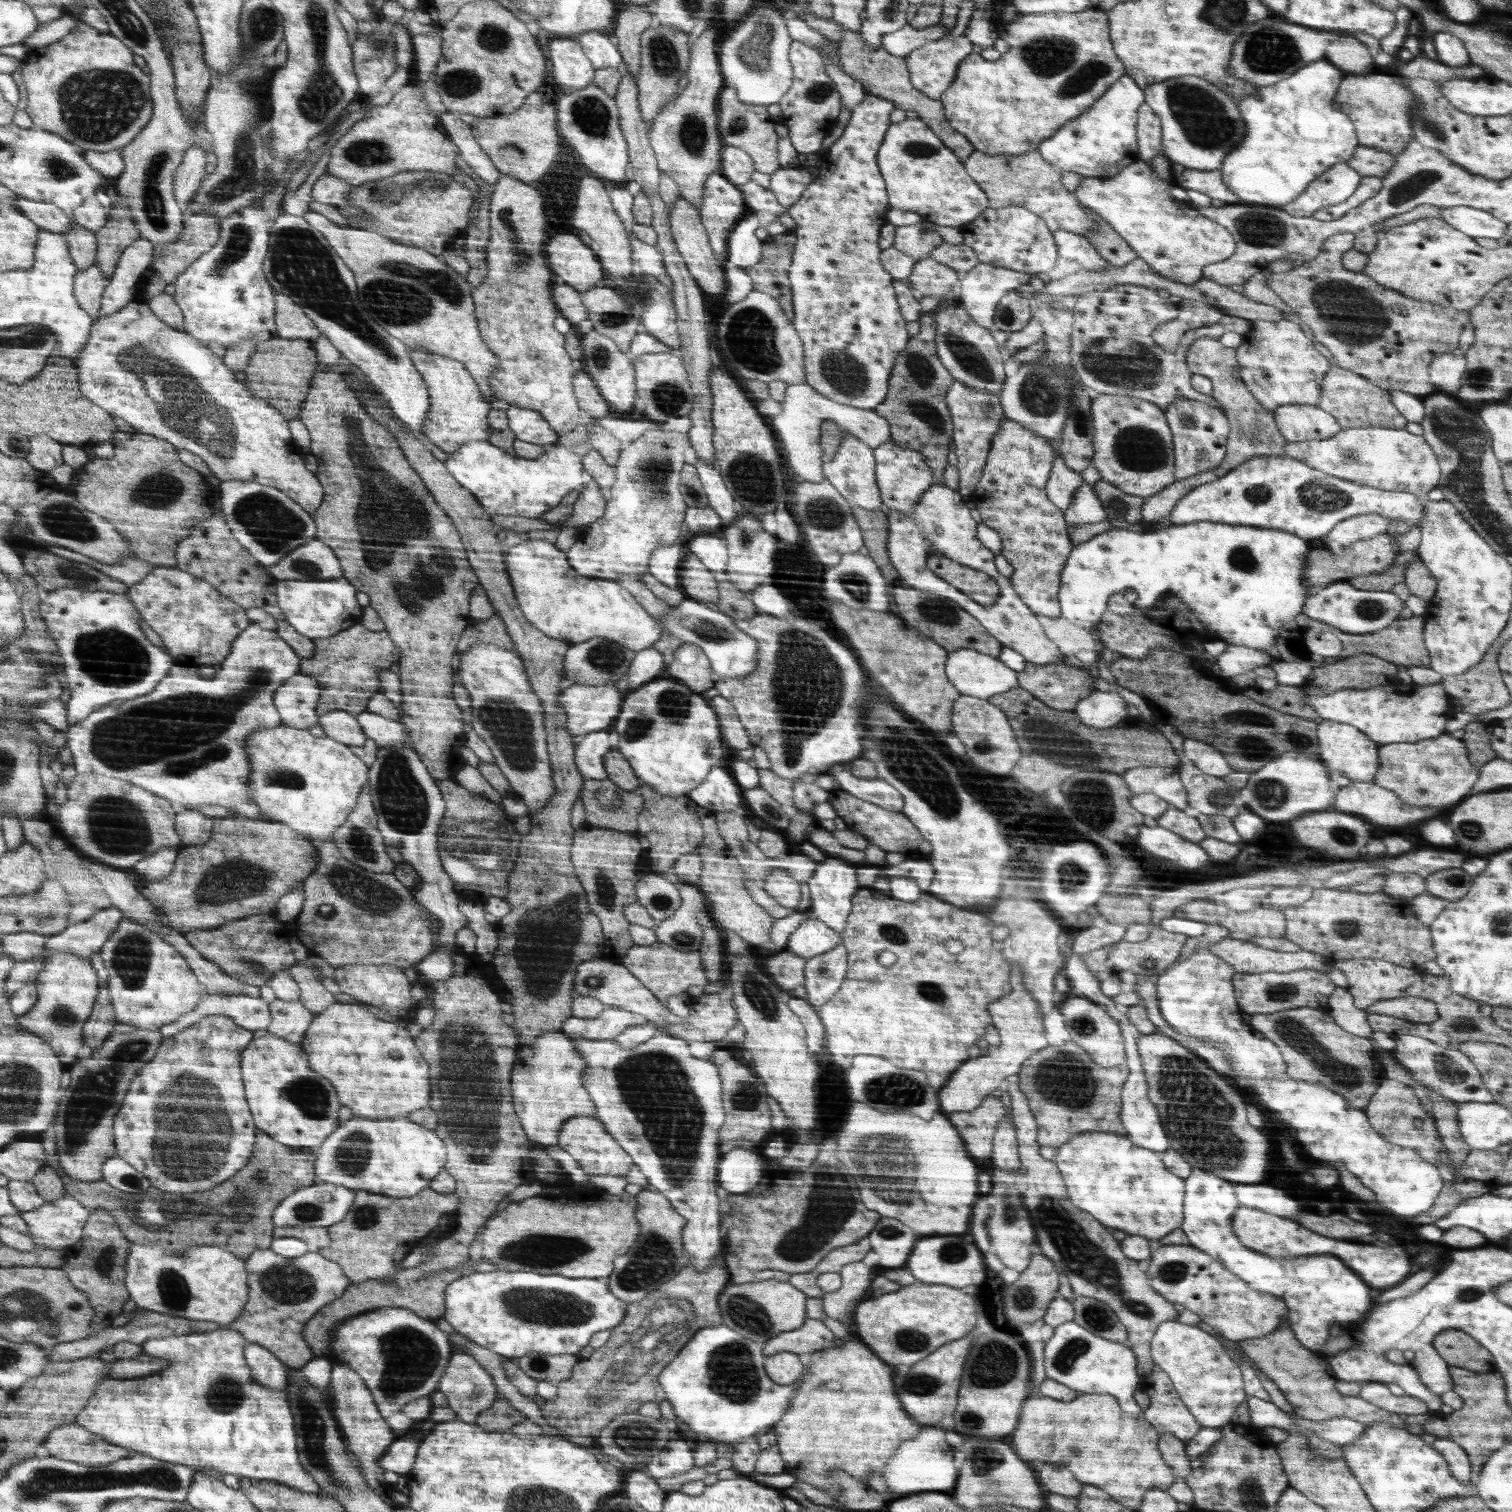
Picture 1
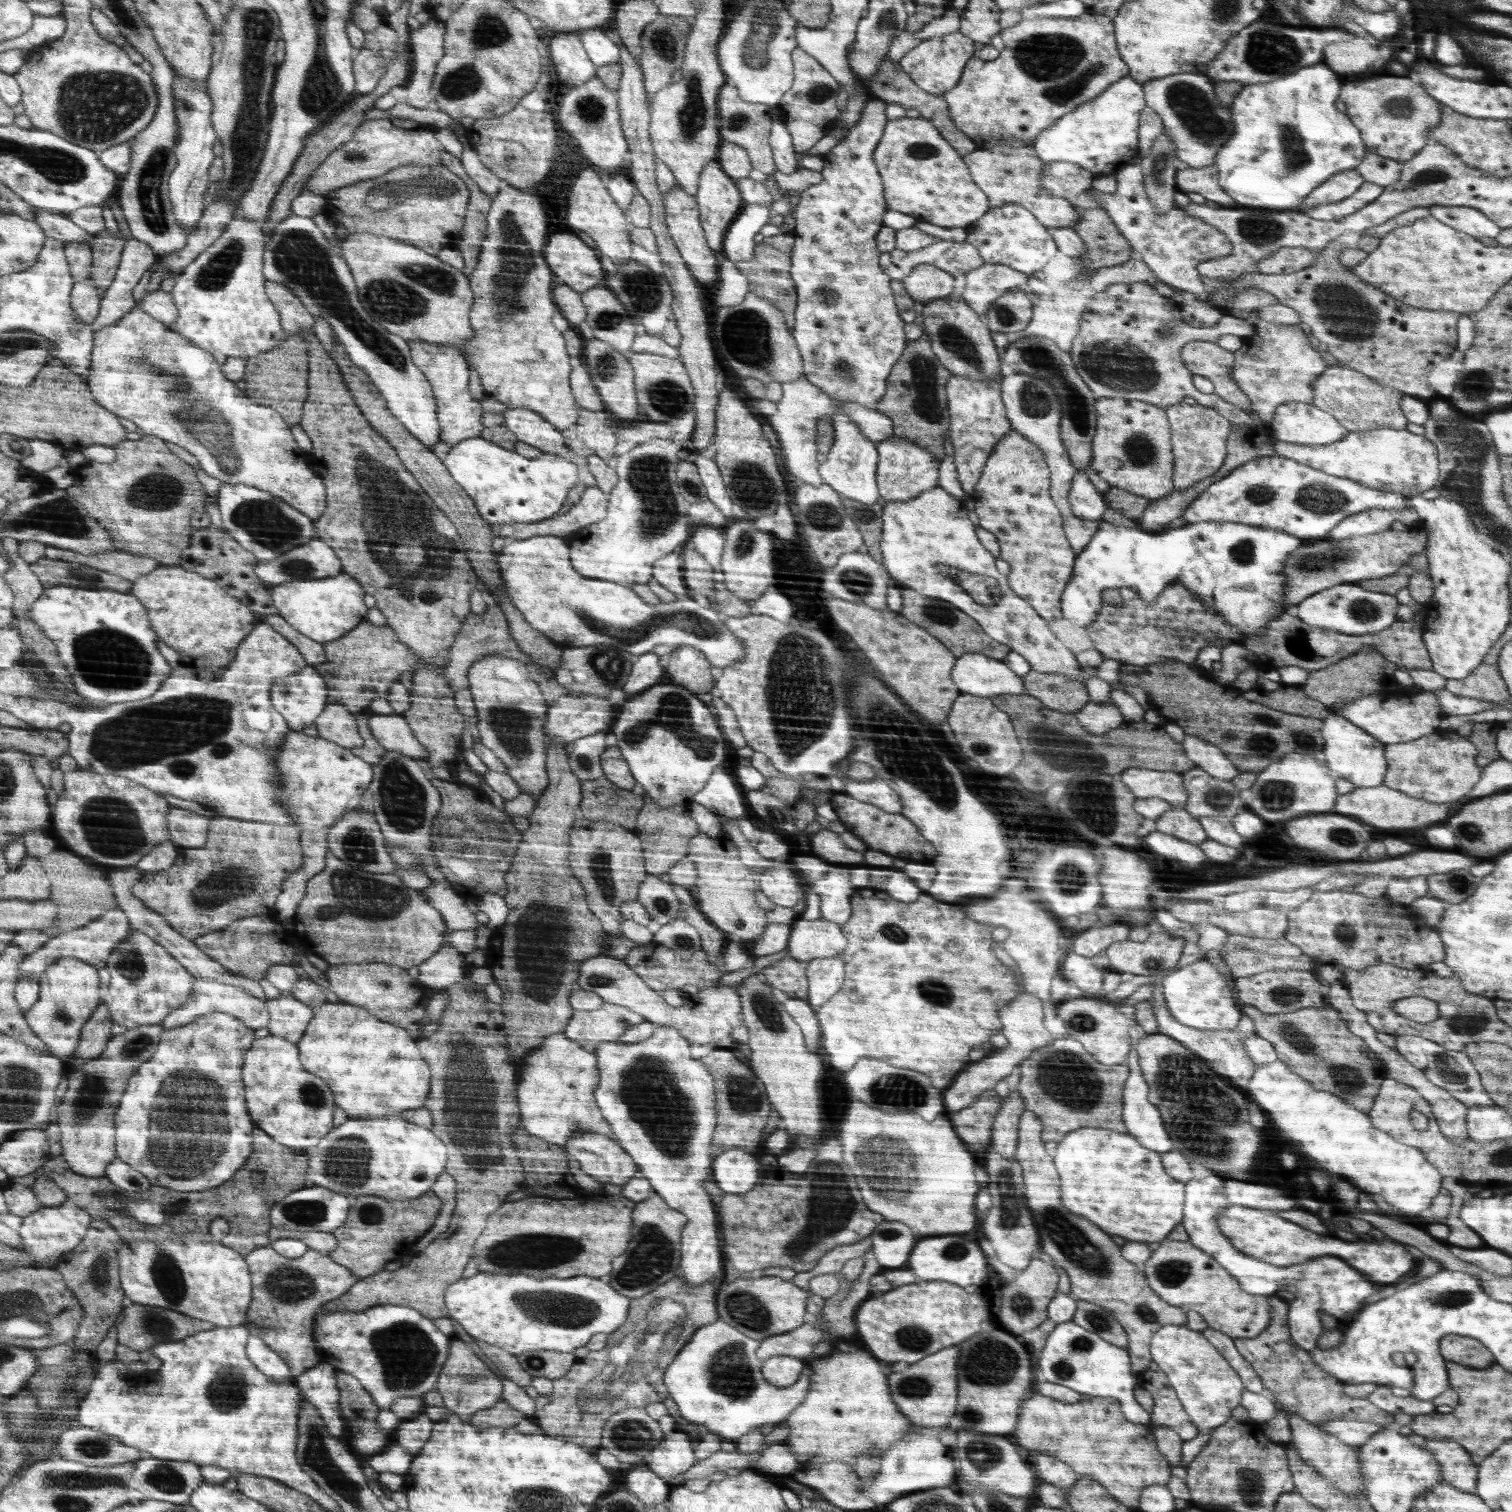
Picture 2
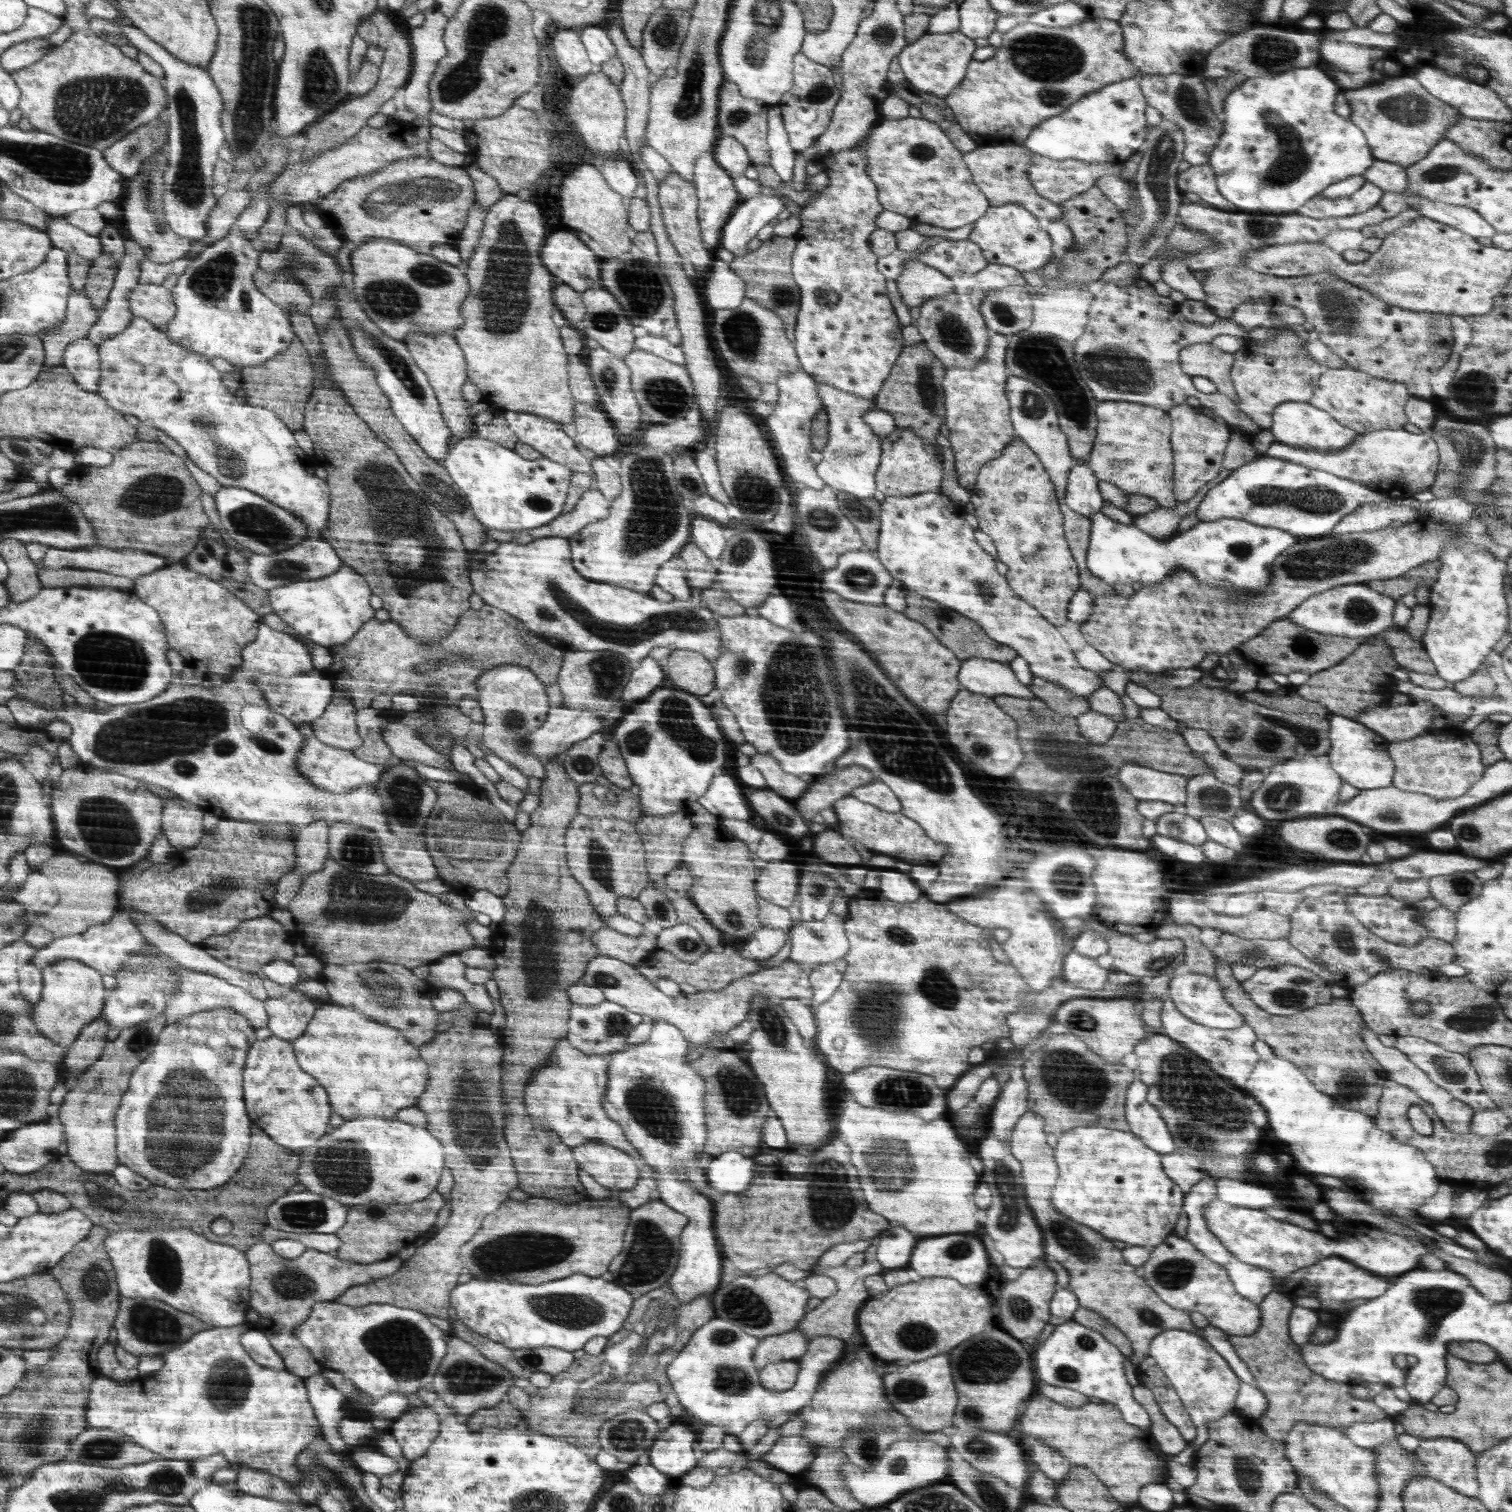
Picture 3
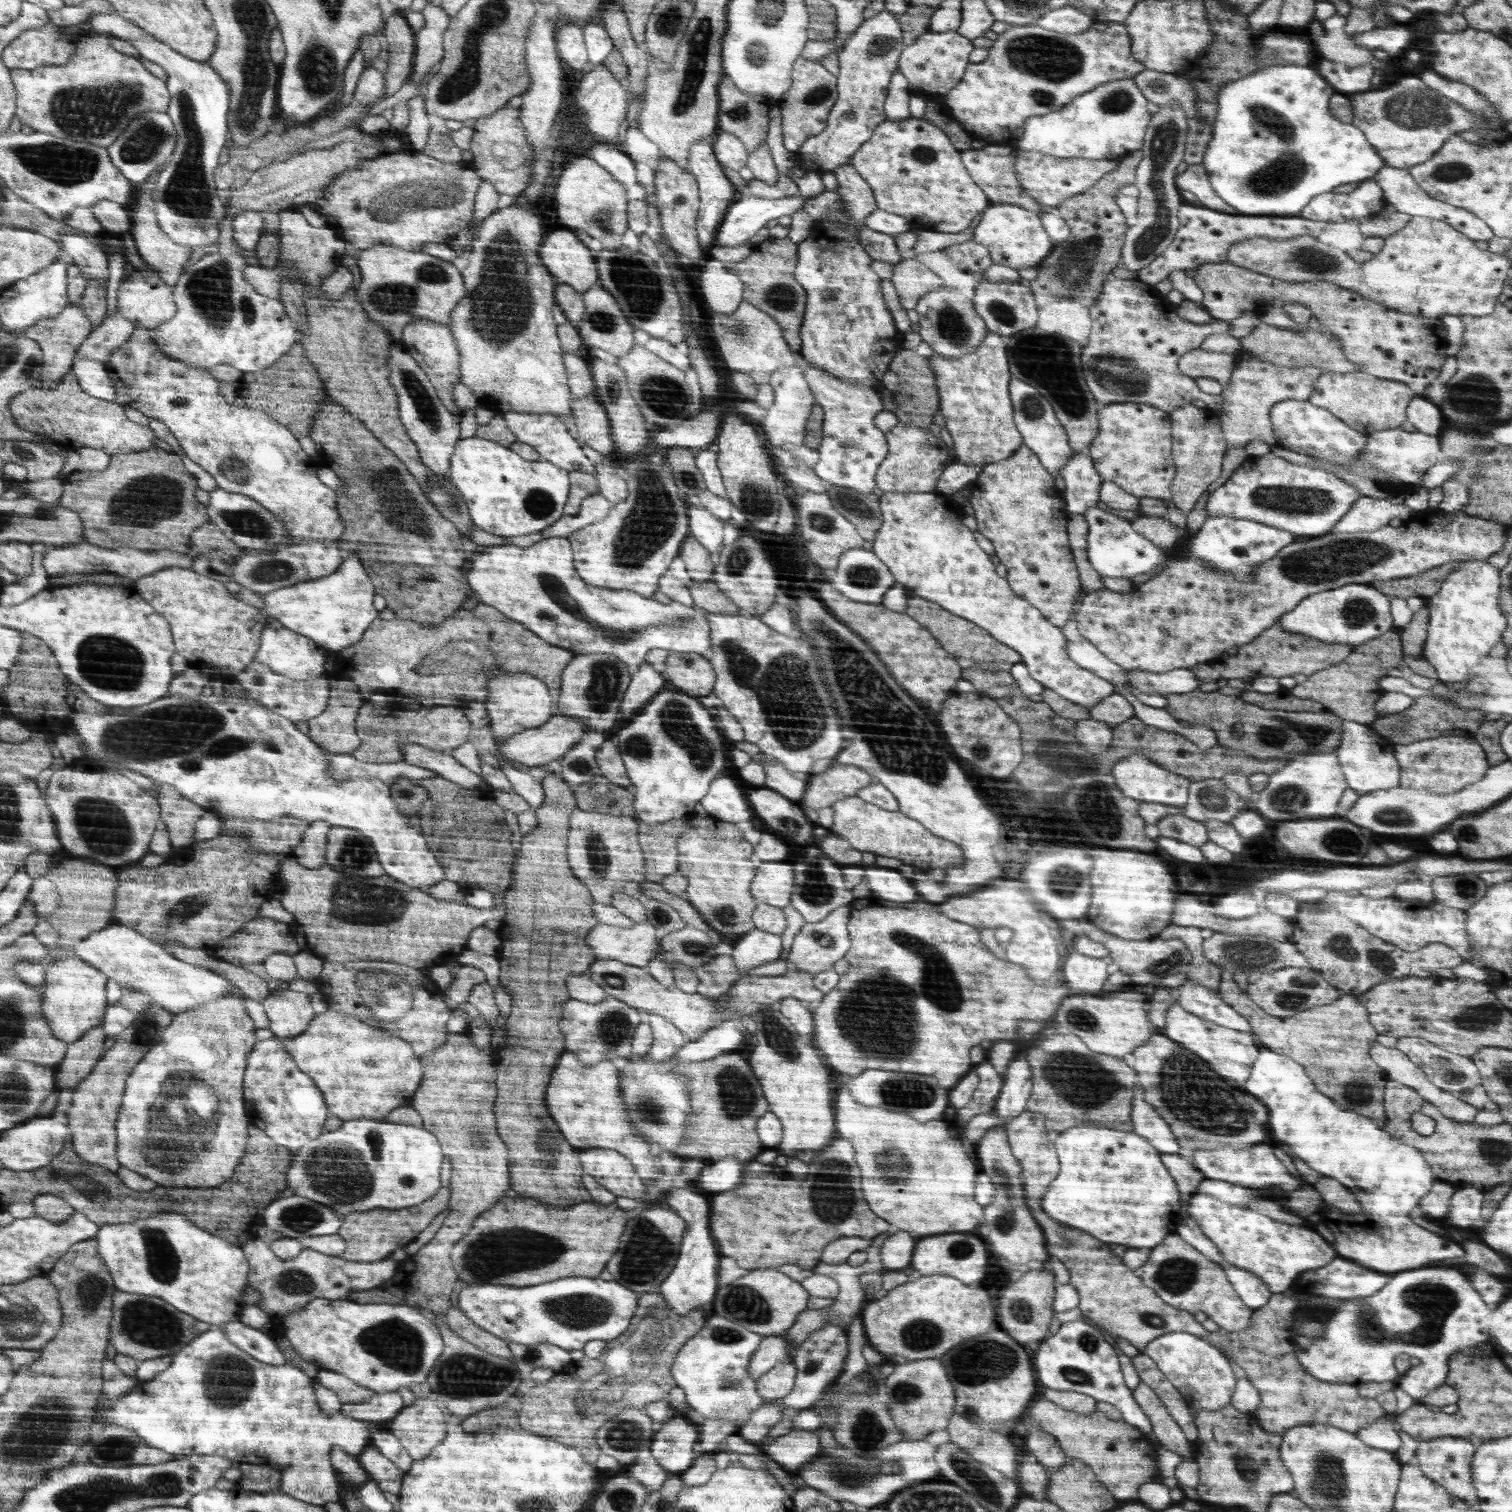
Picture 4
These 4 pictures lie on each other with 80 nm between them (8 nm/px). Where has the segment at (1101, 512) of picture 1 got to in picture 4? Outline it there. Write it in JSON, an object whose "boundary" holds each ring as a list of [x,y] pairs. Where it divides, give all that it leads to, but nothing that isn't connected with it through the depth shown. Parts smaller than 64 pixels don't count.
{"boundary":[[[1074,452],[1066,461],[1061,477],[1065,490],[1060,497],[1068,513],[1083,515],[1100,502],[1099,490],[1104,480],[1095,471],[1087,452]]]}

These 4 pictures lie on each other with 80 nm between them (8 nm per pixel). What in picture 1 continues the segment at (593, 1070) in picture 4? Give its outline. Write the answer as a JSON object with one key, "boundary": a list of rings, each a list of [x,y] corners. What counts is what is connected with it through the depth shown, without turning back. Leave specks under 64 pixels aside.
{"boundary":[[[562,1031],[544,1033],[518,1046],[511,1072],[512,1104],[528,1139],[556,1146],[561,1126],[572,1117],[586,1115],[598,1119],[595,1103],[583,1086],[586,1067],[575,1049],[575,1041]]]}

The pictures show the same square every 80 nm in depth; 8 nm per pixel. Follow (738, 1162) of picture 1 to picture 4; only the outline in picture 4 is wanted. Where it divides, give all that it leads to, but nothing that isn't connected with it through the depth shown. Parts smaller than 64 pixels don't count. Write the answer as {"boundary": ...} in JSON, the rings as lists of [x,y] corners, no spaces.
{"boundary":[[[727,1156],[718,1159],[714,1164],[708,1164],[702,1170],[698,1178],[698,1186],[710,1192],[728,1192],[740,1186],[742,1172],[744,1172],[744,1164],[740,1164],[736,1157]]]}

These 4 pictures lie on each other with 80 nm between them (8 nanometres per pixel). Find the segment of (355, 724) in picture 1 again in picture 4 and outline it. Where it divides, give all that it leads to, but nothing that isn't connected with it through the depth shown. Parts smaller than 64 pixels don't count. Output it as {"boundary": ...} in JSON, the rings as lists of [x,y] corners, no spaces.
{"boundary":[[[330,677],[330,687],[330,702],[327,703],[323,714],[308,720],[308,736],[320,749],[325,749],[328,754],[352,754],[362,746],[362,738],[356,732],[355,720],[359,708],[364,705],[363,695],[359,692],[358,685],[347,677]]]}

